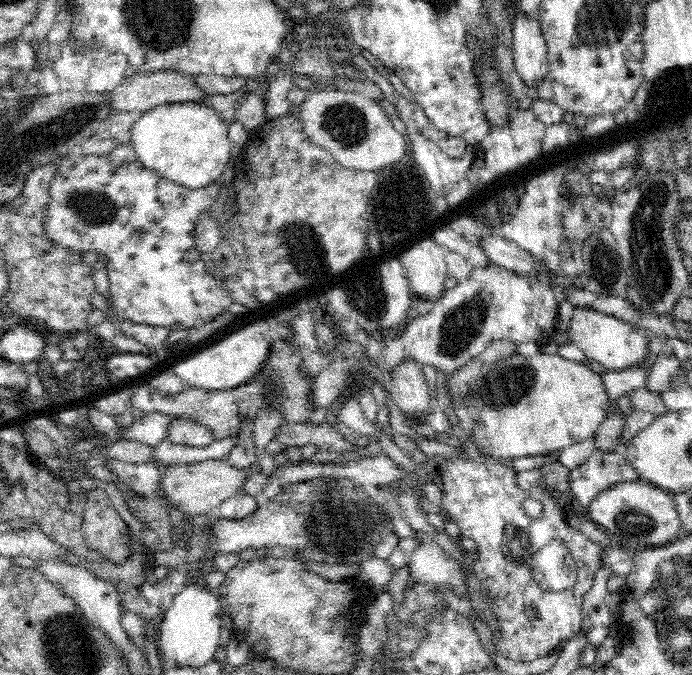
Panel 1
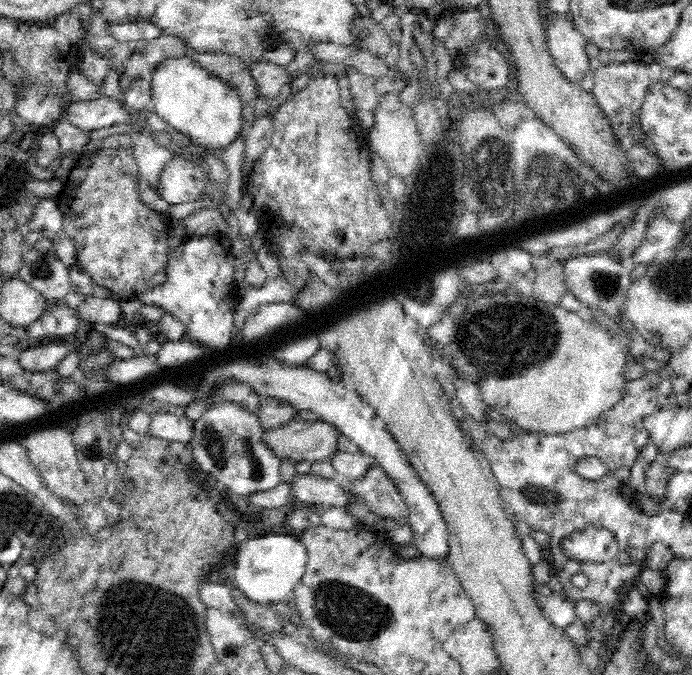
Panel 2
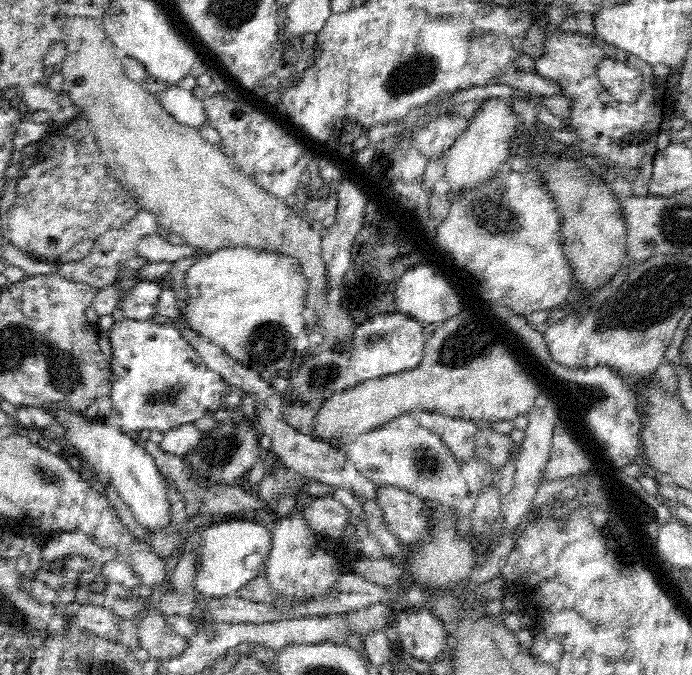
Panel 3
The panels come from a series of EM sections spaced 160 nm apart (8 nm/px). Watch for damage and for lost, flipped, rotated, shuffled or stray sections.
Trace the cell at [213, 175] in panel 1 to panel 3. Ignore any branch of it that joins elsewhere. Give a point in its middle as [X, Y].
[142, 28]

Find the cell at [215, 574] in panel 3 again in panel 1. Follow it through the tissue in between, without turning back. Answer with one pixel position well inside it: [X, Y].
[190, 633]

